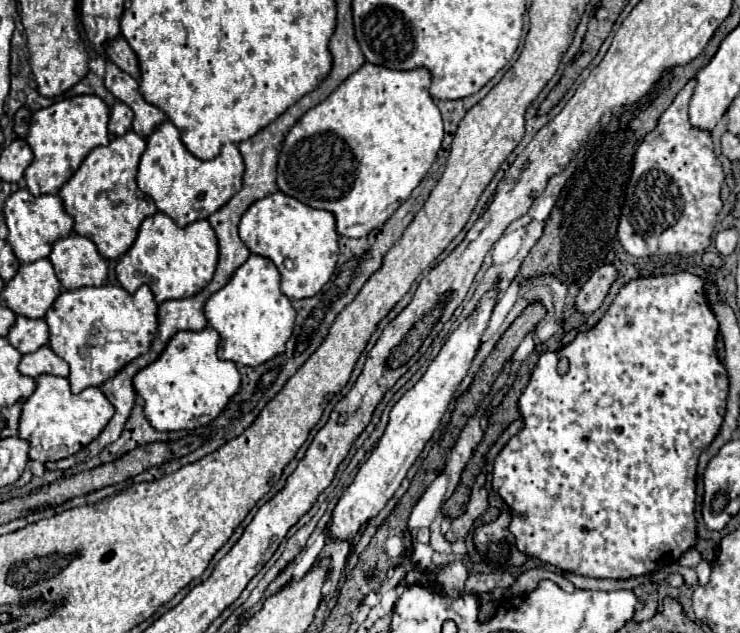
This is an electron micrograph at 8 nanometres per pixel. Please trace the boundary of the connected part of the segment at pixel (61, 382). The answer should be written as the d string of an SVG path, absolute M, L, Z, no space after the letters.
M43 374L37 378L35 392L23 404L23 412L19 418L19 436L31 442L31 460L61 460L93 442L107 426L113 414L115 408L105 398L101 388L87 388L79 394L73 394L69 390L67 378Z

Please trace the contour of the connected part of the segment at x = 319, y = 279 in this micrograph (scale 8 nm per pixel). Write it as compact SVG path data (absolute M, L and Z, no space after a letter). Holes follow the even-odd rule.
M283 192L269 194L251 204L241 218L239 236L253 254L273 260L281 272L281 292L291 300L315 296L335 272L339 256L335 216L329 210L311 208ZM287 260L293 262L293 268L287 268Z

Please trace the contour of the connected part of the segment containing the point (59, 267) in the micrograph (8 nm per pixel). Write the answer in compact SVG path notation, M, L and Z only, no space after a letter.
M71 234L63 240L57 240L53 244L49 260L55 268L55 274L57 274L59 282L67 290L75 290L75 288L81 288L81 286L101 286L107 280L107 260L99 254L97 246L85 236Z

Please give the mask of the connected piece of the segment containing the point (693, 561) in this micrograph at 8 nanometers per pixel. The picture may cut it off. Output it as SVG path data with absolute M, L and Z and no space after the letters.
M689 548L689 550L687 550L685 554L681 554L681 558L677 560L679 566L691 566L691 568L695 568L699 562L701 562L701 554L699 554L695 548Z

